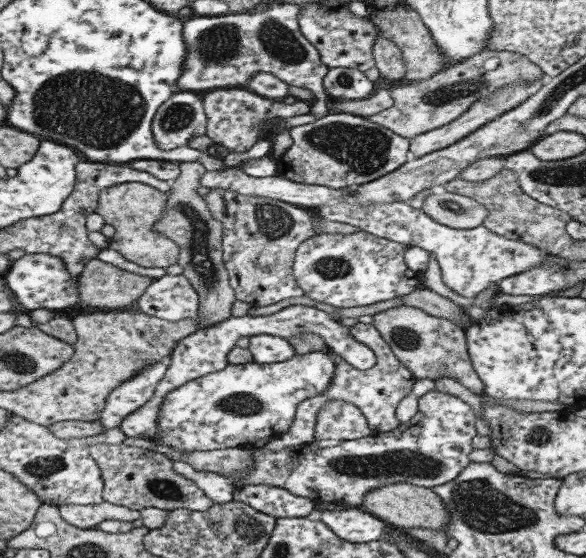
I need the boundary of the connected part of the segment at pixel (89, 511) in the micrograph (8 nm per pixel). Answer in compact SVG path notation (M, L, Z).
M106 501L92 505L61 505L59 511L64 521L84 530L97 528L104 521L133 522L140 518L138 511Z

